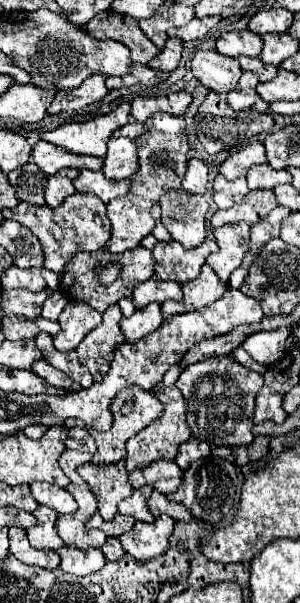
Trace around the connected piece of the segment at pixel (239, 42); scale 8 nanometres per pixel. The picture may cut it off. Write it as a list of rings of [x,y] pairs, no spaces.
[[[234,30],[234,32],[226,32],[218,38],[216,42],[216,50],[220,54],[226,56],[260,56],[262,52],[262,36],[250,32],[250,30]]]

